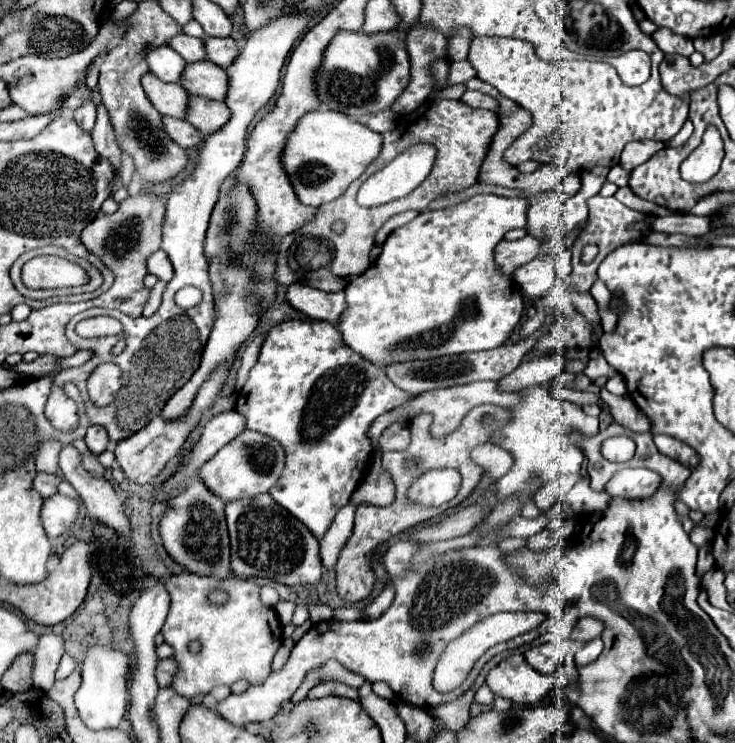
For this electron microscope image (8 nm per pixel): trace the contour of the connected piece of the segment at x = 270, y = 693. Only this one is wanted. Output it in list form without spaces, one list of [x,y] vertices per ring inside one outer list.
[[[400,539],[394,545],[388,547],[388,551],[384,553],[382,561],[384,567],[390,575],[390,583],[396,591],[394,603],[390,605],[390,609],[374,619],[374,621],[338,621],[338,619],[330,619],[314,623],[310,627],[308,633],[302,635],[302,639],[294,645],[286,665],[280,671],[272,671],[268,675],[268,679],[260,685],[250,685],[244,693],[236,695],[228,695],[224,701],[216,703],[214,709],[228,719],[234,725],[246,725],[246,723],[258,723],[258,721],[268,721],[274,717],[274,713],[280,709],[280,703],[290,699],[294,695],[294,691],[298,689],[298,685],[302,683],[306,671],[322,665],[328,659],[336,659],[340,661],[346,669],[350,669],[352,673],[358,673],[362,677],[366,677],[368,681],[384,681],[390,685],[390,689],[404,701],[416,707],[438,707],[442,703],[450,703],[456,701],[460,695],[464,695],[472,683],[464,683],[458,687],[458,691],[450,691],[450,693],[438,693],[432,687],[432,673],[436,667],[438,657],[442,655],[442,651],[446,649],[446,645],[450,641],[454,641],[456,637],[460,637],[464,631],[468,631],[470,627],[474,627],[478,621],[490,617],[492,613],[500,613],[500,611],[542,611],[548,613],[548,617],[554,621],[558,613],[558,619],[564,615],[564,595],[560,593],[560,585],[554,581],[548,581],[546,585],[530,585],[526,583],[526,579],[522,579],[522,575],[518,575],[518,571],[506,563],[506,555],[496,547],[496,545],[488,545],[488,547],[462,547],[456,551],[448,551],[444,555],[434,555],[430,559],[426,559],[422,565],[418,565],[416,569],[410,569],[412,559],[416,557],[416,553],[422,549],[424,543],[418,541],[410,541],[410,539]]]

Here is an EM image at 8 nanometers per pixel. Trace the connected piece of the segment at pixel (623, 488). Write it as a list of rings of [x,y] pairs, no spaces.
[[[622,469],[606,483],[606,493],[622,499],[650,499],[662,487],[662,477],[650,469]]]

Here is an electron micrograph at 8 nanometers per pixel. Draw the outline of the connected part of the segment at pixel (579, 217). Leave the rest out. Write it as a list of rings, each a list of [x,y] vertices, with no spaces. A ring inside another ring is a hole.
[[[580,191],[578,195],[570,197],[566,201],[566,211],[564,211],[564,225],[568,231],[574,231],[578,225],[582,225],[588,217],[588,209],[586,209],[586,199],[590,199],[590,195],[586,195],[584,191]]]

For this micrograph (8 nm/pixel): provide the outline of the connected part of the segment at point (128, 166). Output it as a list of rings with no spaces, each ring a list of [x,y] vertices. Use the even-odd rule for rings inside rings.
[[[122,151],[121,164],[122,166],[118,175],[121,178],[123,185],[127,187],[128,183],[130,183],[132,176],[134,174],[135,166],[132,158],[125,151]]]

